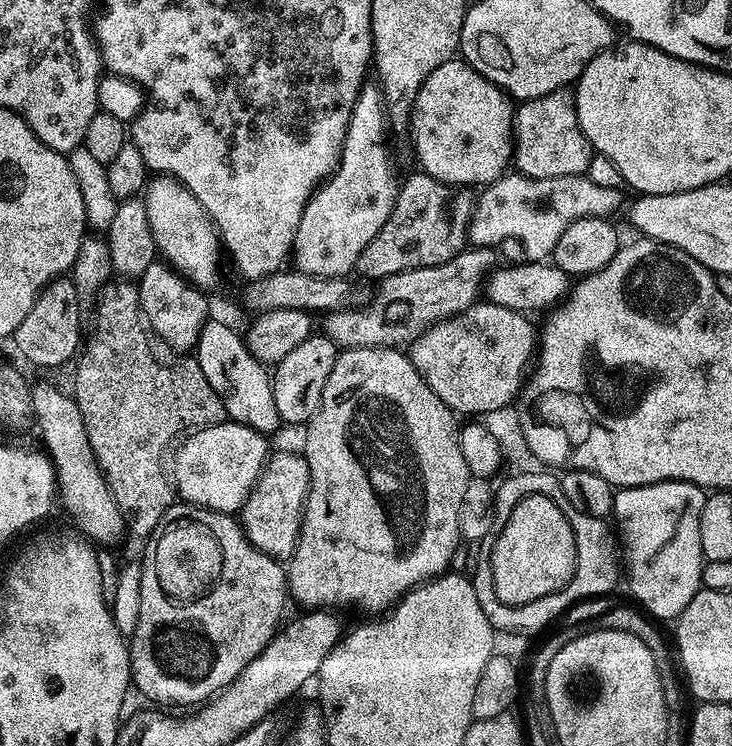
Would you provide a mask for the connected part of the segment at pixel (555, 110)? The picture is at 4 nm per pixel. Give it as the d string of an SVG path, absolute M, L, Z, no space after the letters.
M571 87L559 88L542 98L525 100L514 112L514 168L521 176L530 178L566 178L587 173L594 155L592 143L578 122L576 93Z

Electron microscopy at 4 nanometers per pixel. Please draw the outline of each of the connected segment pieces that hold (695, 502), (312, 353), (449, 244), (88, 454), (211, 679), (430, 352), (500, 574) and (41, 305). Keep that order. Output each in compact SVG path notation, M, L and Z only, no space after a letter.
M689 480L654 482L637 488L621 488L616 492L612 516L614 531L622 549L622 560L626 565L626 584L628 580L633 598L640 600L639 607L657 621L675 621L686 610L686 606L690 606L696 593L701 591L700 575L704 572L706 561L702 554L702 538L698 538L698 522L702 522L705 495L705 489Z
M313 334L306 342L298 342L280 364L275 365L271 373L274 390L274 406L278 406L278 414L285 425L307 425L318 410L322 390L326 386L326 378L330 378L330 370L334 370L334 362L338 355L338 346L328 336Z
M416 170L405 184L399 185L390 218L386 218L386 226L370 238L370 246L362 250L354 269L355 275L379 282L390 274L438 266L454 258L456 253L465 251L470 204L452 192L455 191L441 180L428 176L423 170Z
M35 385L32 388L32 413L38 422L43 449L56 472L59 507L61 504L65 514L76 523L75 531L96 546L122 543L126 537L124 515L118 510L118 502L114 502L114 494L110 494L110 486L94 458L85 422L75 399L54 386Z
M183 502L173 503L171 508L162 514L158 526L148 537L144 548L144 560L139 561L142 574L142 586L140 587L140 605L138 606L138 620L134 626L131 637L128 640L128 653L130 654L130 670L132 671L132 684L148 700L153 700L153 705L168 706L164 704L192 704L188 706L200 706L212 699L216 693L221 692L262 650L272 641L278 629L281 627L284 616L284 599L289 599L288 577L286 568L281 561L273 556L268 556L262 550L258 550L244 537L244 529L238 523L235 515L227 512L215 512L209 508L197 508L195 504Z
M477 302L464 312L452 316L448 320L439 320L431 324L415 341L410 344L412 365L422 374L426 386L446 402L446 406L464 418L480 418L483 412L496 412L508 403L515 401L522 386L526 369L534 354L534 345L538 336L532 332L532 324L527 315L515 312L506 306Z
M545 495L524 496L508 515L506 526L492 544L495 596L507 605L525 605L554 593L572 580L576 558L573 528L558 506Z
M57 278L49 281L47 286L40 291L39 296L36 297L30 314L26 314L26 318L22 318L22 326L18 326L18 330L14 334L17 350L30 363L37 364L40 368L56 368L59 364L66 363L72 355L72 359L77 355L82 344L82 336L80 340L80 315L82 315L80 299L74 290L71 279Z

